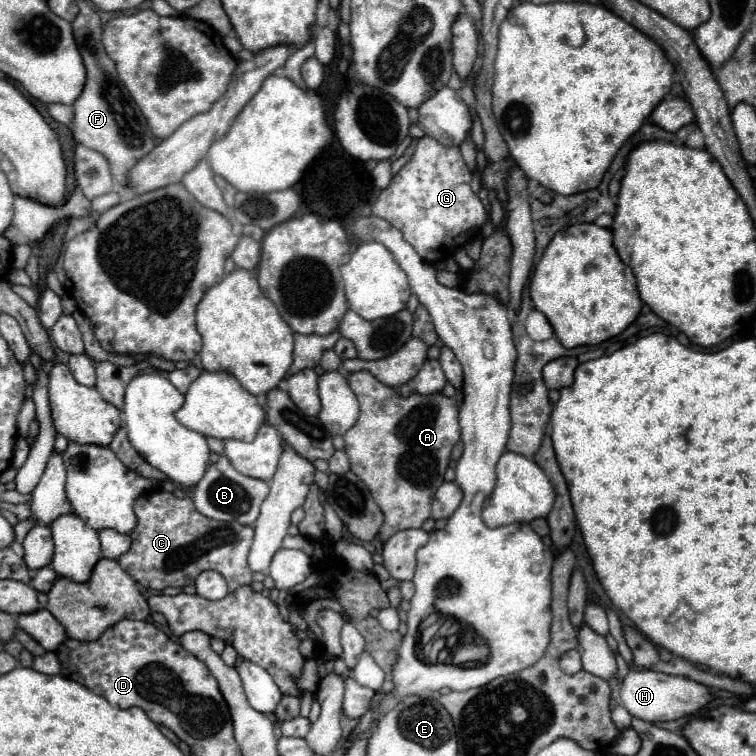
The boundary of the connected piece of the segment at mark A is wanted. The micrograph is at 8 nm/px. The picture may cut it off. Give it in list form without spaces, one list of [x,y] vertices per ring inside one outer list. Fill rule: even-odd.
[[[354,372],[348,376],[352,392],[360,402],[360,418],[358,422],[344,434],[346,448],[344,452],[350,458],[352,472],[366,484],[372,492],[372,498],[384,512],[384,524],[380,528],[380,538],[386,542],[392,534],[406,528],[422,528],[424,520],[430,518],[430,504],[436,488],[444,482],[444,472],[450,462],[450,450],[460,440],[458,426],[458,400],[448,398],[442,392],[436,394],[418,394],[400,396],[396,390],[384,386],[368,372]]]

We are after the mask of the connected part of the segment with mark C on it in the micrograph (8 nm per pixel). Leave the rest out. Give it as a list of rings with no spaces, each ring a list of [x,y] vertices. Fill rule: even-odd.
[[[162,490],[142,494],[136,500],[134,510],[138,526],[130,534],[130,550],[118,558],[118,564],[138,584],[152,590],[164,590],[168,586],[184,588],[194,584],[196,576],[204,570],[220,572],[230,590],[252,582],[252,572],[246,562],[254,536],[252,526],[208,520],[194,508],[190,498],[176,498],[172,492]]]

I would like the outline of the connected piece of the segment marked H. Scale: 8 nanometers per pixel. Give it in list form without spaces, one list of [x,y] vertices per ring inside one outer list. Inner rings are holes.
[[[632,668],[622,680],[616,698],[612,698],[612,706],[624,706],[630,712],[630,716],[646,722],[666,722],[666,720],[678,720],[682,716],[688,716],[700,710],[702,706],[706,706],[710,700],[712,700],[710,688],[704,684],[698,684],[682,676],[670,676],[646,668],[642,670]]]

